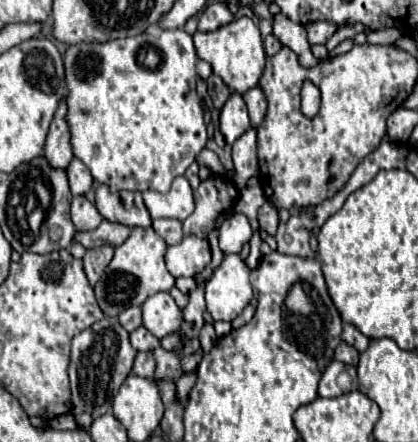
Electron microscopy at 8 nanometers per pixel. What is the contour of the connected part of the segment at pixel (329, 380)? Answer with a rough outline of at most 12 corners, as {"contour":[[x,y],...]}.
{"contour":[[337,361],[325,369],[319,381],[321,397],[337,397],[343,393],[337,385],[345,365]]}

